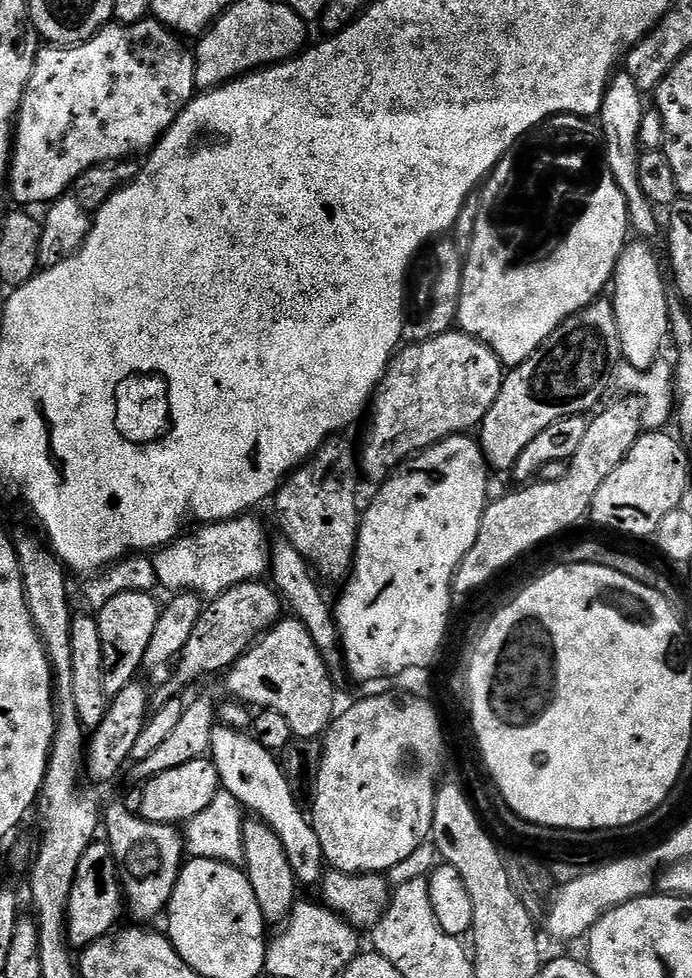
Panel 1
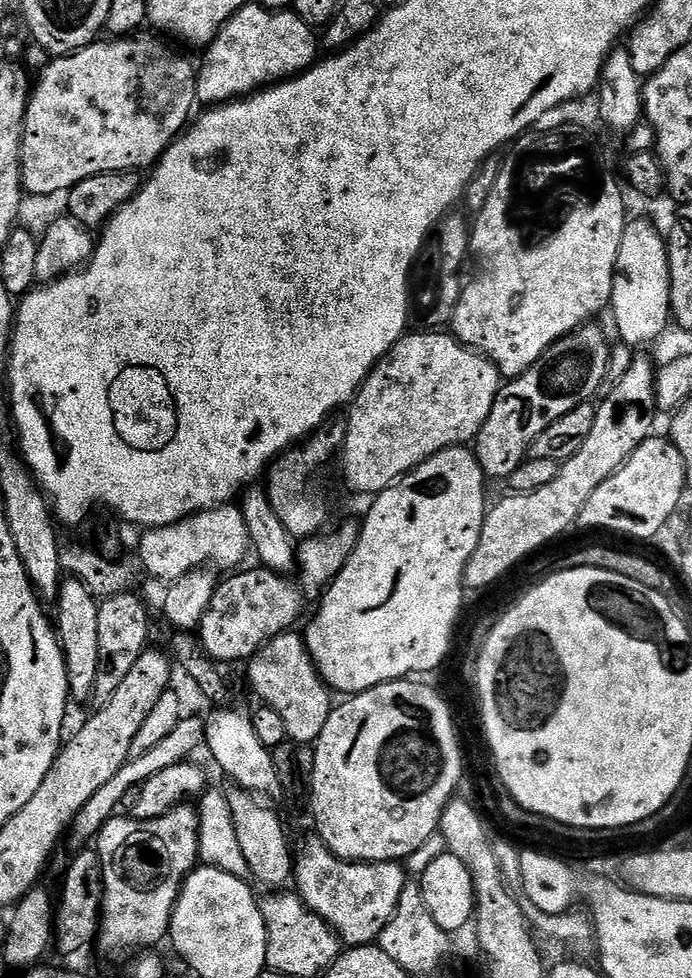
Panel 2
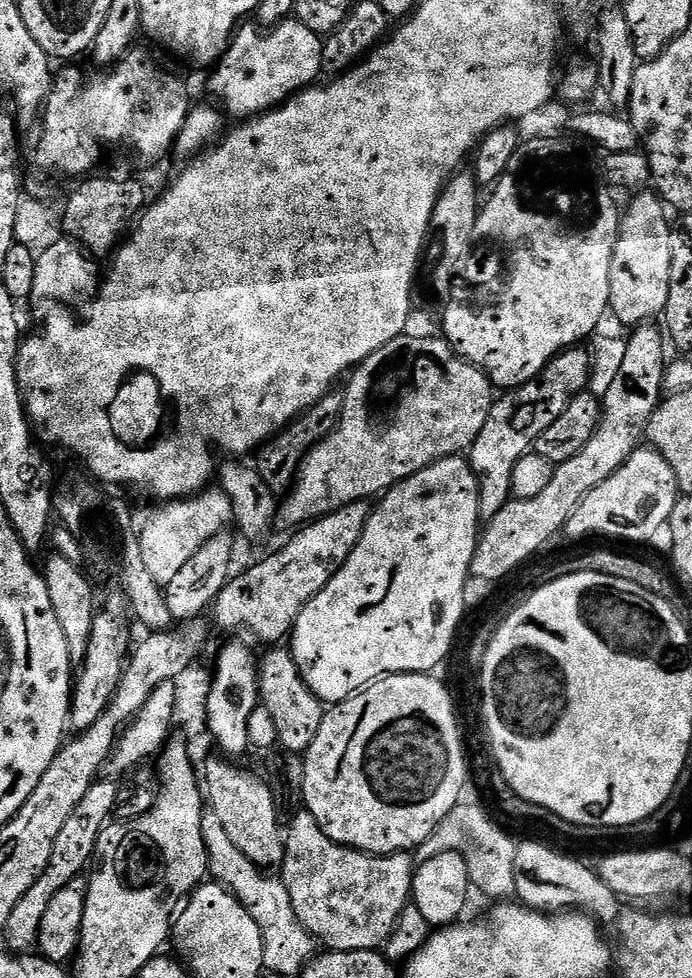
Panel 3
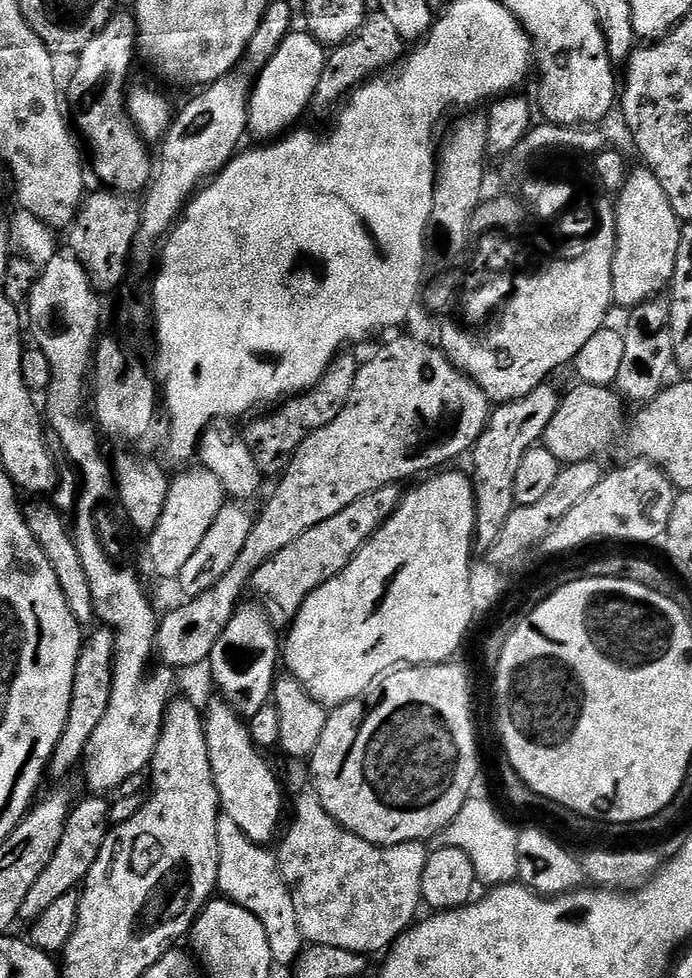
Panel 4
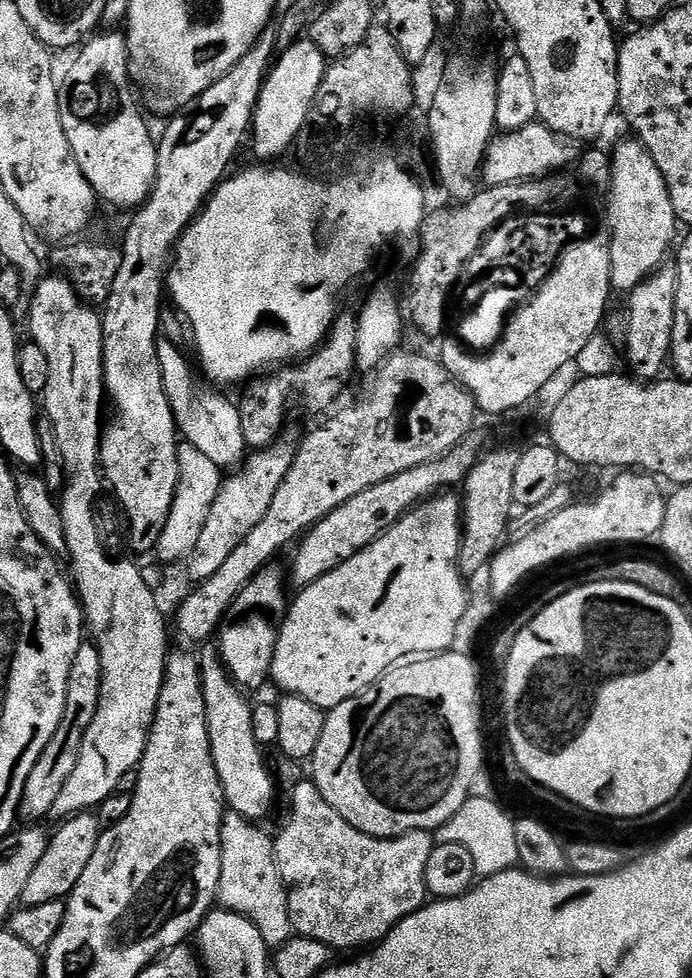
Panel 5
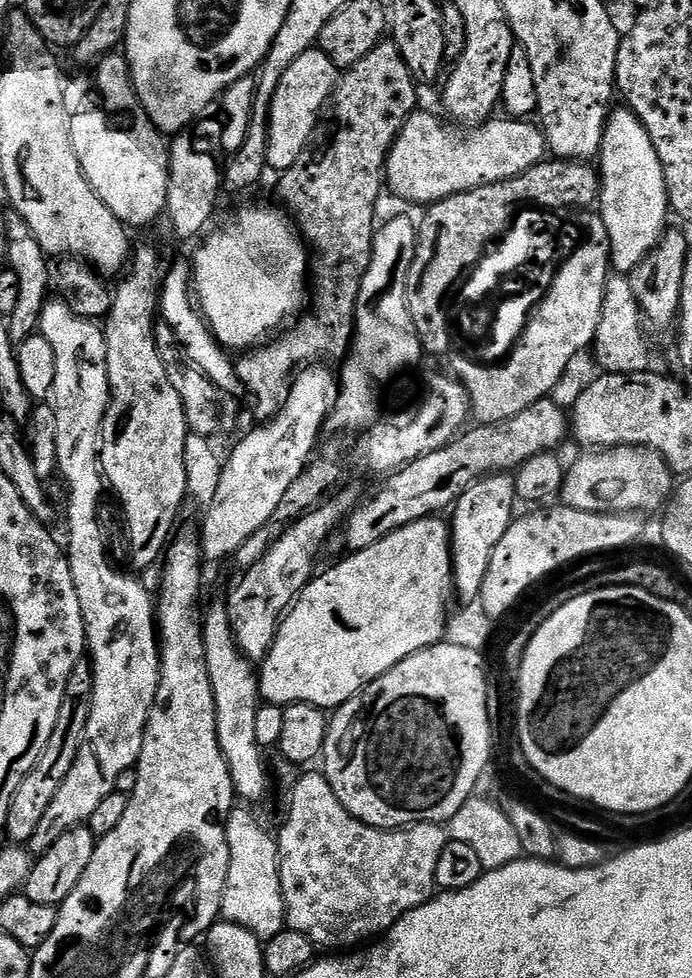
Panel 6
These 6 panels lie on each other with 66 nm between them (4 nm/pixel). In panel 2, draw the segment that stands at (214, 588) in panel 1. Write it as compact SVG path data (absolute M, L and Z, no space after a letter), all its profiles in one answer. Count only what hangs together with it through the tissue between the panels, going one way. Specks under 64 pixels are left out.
M227 504L209 511L198 512L178 523L145 531L136 551L141 567L161 585L173 584L178 578L196 568L215 566L217 569L234 570L241 567L251 551L249 530L246 529L245 516L239 505Z

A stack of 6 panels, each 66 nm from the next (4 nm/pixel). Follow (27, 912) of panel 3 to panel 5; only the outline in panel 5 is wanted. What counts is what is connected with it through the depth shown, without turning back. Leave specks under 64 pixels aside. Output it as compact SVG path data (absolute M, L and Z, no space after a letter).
M95 811L69 816L57 828L60 829L56 833L51 833L46 854L42 854L38 866L34 866L30 879L26 882L26 890L22 890L22 904L25 908L42 906L42 902L64 900L71 896L74 886L78 886L78 878L82 878L86 865L90 863L90 858L94 858L94 850L98 846L102 831L100 817Z

